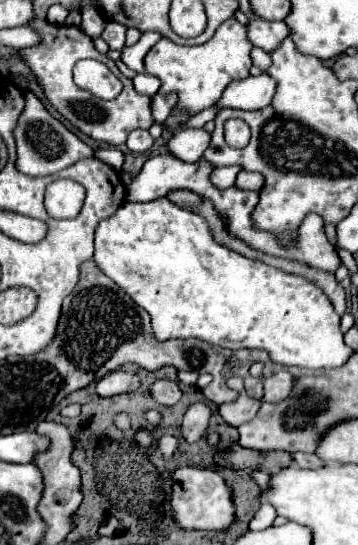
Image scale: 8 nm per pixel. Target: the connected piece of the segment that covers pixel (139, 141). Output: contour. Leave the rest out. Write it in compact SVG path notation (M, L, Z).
M132 130L128 134L128 140L126 140L128 150L134 152L134 154L146 152L152 144L154 144L154 138L148 134L148 130Z

